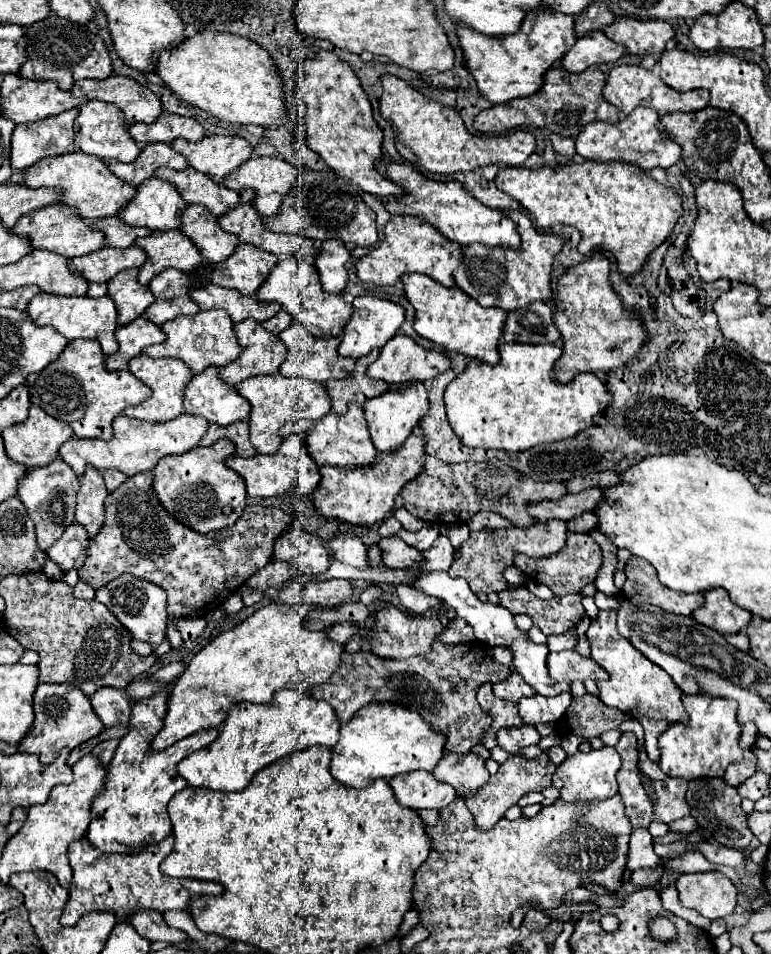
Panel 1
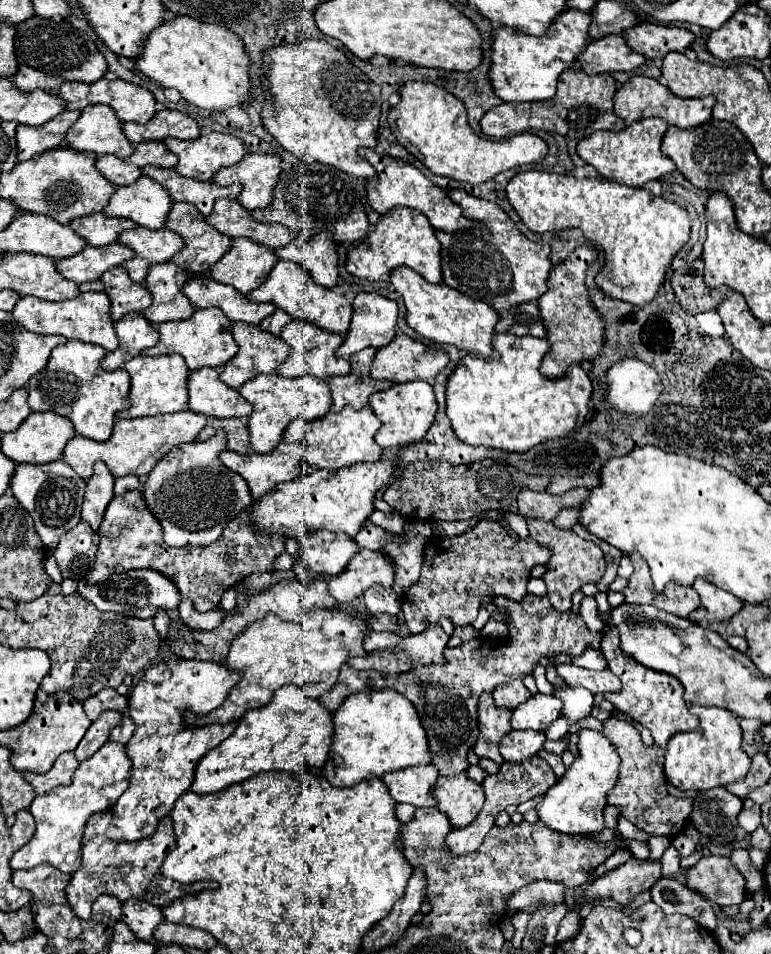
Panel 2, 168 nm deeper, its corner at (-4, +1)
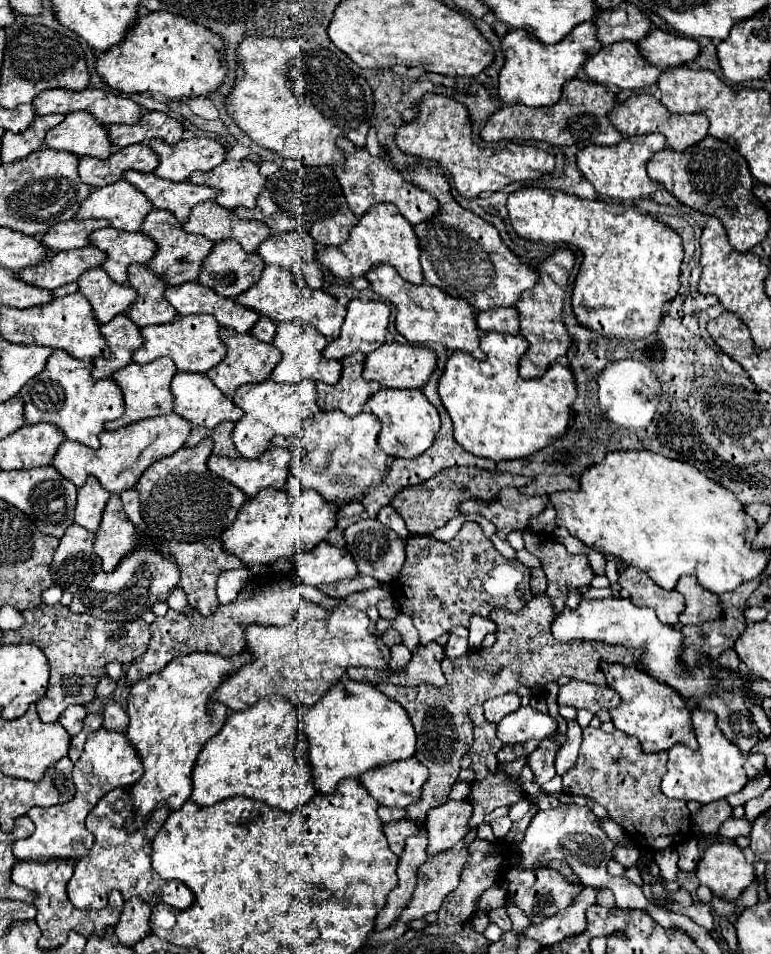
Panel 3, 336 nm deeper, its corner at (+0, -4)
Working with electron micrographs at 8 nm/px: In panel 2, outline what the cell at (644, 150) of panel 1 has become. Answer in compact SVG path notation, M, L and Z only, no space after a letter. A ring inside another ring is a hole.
M642 119L632 123L620 133L592 133L590 137L582 139L576 147L580 159L584 159L588 165L592 165L600 177L608 181L616 181L628 187L642 187L644 183L652 179L662 179L668 173L676 171L676 165L662 155L660 151L660 141L668 129L668 123L662 119Z

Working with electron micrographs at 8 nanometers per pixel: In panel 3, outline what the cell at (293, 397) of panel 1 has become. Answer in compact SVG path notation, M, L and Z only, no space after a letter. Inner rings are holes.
M264 380L260 384L244 384L234 394L234 404L244 410L244 418L236 422L232 432L232 442L242 458L258 458L264 450L272 448L274 436L294 436L298 424L312 418L320 412L318 394L312 380L302 380L298 384L278 384L272 380Z

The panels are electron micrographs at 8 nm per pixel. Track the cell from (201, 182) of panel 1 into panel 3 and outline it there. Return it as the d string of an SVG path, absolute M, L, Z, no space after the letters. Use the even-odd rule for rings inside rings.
M128 170L124 174L124 180L144 192L146 198L154 204L154 208L170 210L182 224L188 222L190 210L196 204L214 200L218 196L218 190L208 186L196 186L192 182L170 182L158 178L156 174L144 174L136 170Z

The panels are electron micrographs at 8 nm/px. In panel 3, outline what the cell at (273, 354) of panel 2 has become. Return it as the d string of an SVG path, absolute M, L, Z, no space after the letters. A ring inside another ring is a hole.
M220 328L220 340L226 344L228 348L228 354L226 358L214 366L210 372L206 372L206 376L218 386L218 390L232 398L236 388L240 388L242 384L254 384L254 382L264 382L266 378L270 378L274 366L280 362L282 354L280 350L274 346L274 344L266 344L266 342L260 342L258 338L254 338L252 334L238 334L236 330L230 330L230 328Z

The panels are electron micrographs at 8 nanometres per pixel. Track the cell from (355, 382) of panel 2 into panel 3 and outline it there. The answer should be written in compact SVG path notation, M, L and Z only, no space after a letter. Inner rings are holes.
M362 352L350 354L342 360L342 378L336 384L318 382L320 410L342 410L346 416L356 416L364 410L366 400L380 390L378 382L362 378L366 356Z

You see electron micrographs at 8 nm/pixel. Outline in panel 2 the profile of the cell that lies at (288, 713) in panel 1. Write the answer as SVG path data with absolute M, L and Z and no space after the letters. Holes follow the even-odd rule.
M280 687L268 705L246 711L236 731L200 759L192 791L218 793L262 771L288 771L298 777L302 777L302 773L320 775L328 761L330 743L332 713L324 709L318 699L308 697L300 687Z

